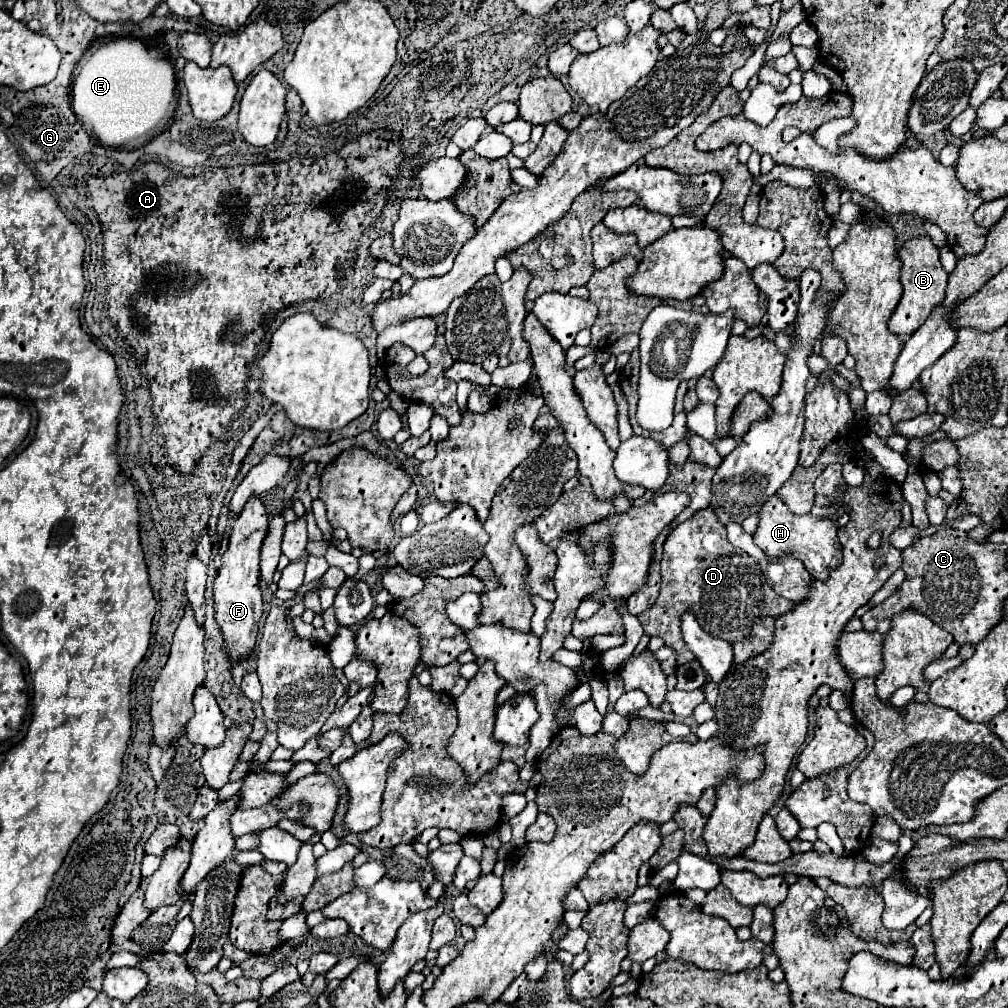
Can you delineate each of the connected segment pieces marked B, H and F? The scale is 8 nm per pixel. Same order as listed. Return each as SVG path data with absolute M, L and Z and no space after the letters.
M929 238L907 240L899 248L899 260L903 262L903 268L901 268L903 296L889 320L889 330L897 336L899 334L911 336L923 324L923 320L929 318L931 310L943 302L945 288L947 288L947 272L939 262L939 248Z
M771 496L759 510L759 526L753 534L753 542L769 556L797 556L799 560L803 560L807 572L813 578L825 580L829 574L829 568L837 568L837 564L841 564L841 544L837 538L837 530L835 530L835 522L833 520L823 520L817 518L813 514L805 514L805 516L793 516L787 508L787 504L783 500L779 500L777 496Z
M257 494L249 496L243 512L235 520L227 552L221 558L221 568L215 578L215 612L225 638L229 660L247 658L255 646L259 620L263 616L263 602L259 590L259 550L267 534L267 528L269 528L269 514L265 510L265 504Z

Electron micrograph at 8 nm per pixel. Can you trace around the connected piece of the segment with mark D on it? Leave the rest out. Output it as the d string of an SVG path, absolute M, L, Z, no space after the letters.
M711 508L695 512L667 536L663 544L661 576L663 582L657 602L637 618L649 636L659 636L665 640L665 646L675 648L679 664L693 660L693 654L679 634L679 616L685 608L695 612L705 632L725 640L741 640L761 616L775 618L793 608L791 600L777 596L773 588L769 588L755 558L727 542L726 528L719 524Z

